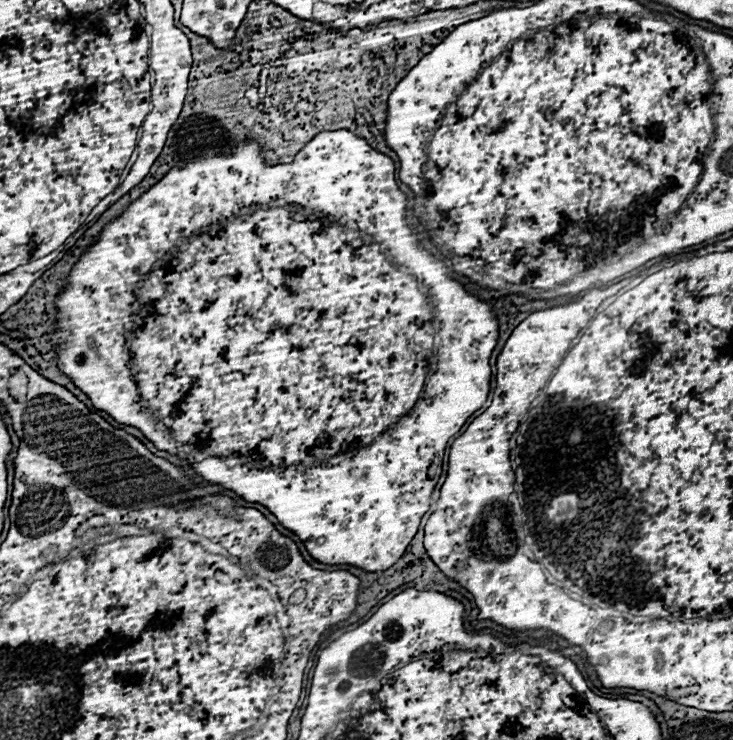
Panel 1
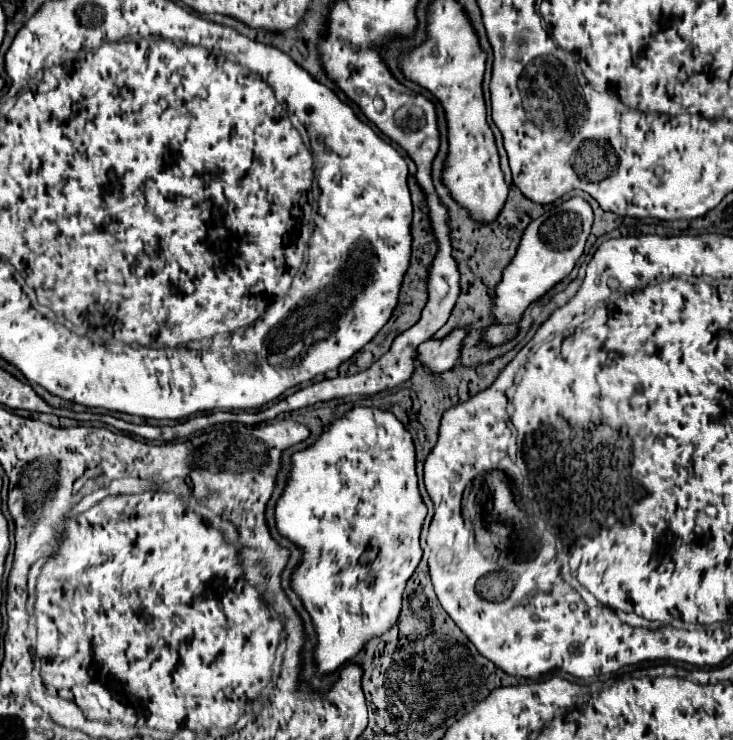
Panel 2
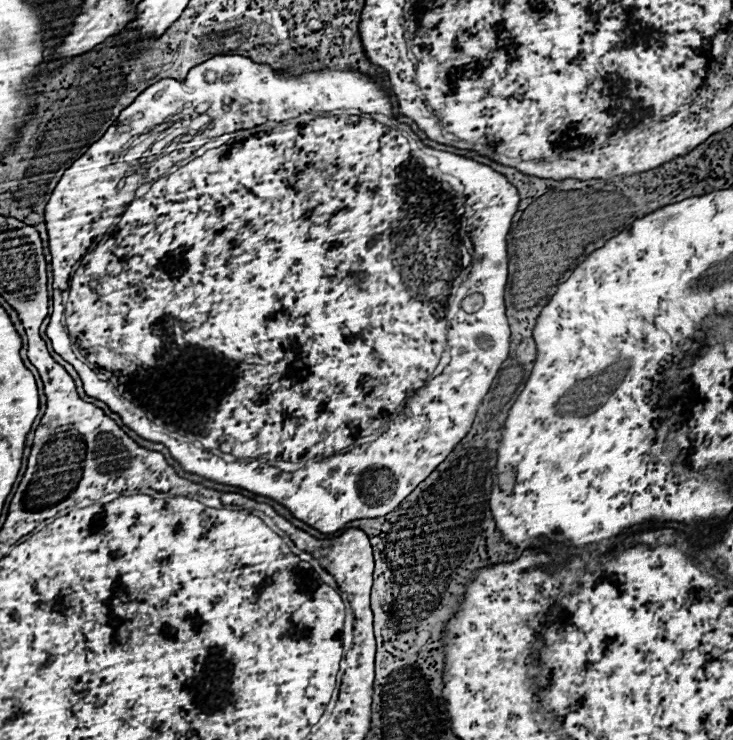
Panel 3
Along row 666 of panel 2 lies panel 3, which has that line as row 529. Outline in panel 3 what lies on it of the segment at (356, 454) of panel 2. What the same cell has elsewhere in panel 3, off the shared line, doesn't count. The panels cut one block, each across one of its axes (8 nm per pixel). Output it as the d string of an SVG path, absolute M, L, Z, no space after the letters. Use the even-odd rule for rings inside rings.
M220 54L220 56L214 56L214 58L210 58L210 60L206 60L206 62L204 62L204 64L198 64L198 66L194 66L194 68L192 68L192 70L190 70L190 72L188 72L188 78L186 78L186 82L178 82L178 80L172 80L172 78L164 78L164 80L158 80L158 82L156 82L156 84L152 84L152 86L148 86L148 88L146 88L146 90L144 90L144 92L142 92L142 94L140 94L140 96L138 96L138 98L136 98L136 100L134 100L134 102L132 102L132 104L130 104L130 106L128 106L128 108L124 108L124 110L122 110L122 112L120 112L120 116L118 116L118 124L116 124L116 122L114 122L114 124L112 124L112 126L110 126L110 128L108 128L108 130L106 130L106 134L104 134L104 136L102 136L102 138L100 138L100 140L98 140L98 142L94 142L94 144L92 144L92 146L90 146L90 148L88 148L88 152L86 152L86 154L84 154L84 156L80 156L80 158L78 158L78 160L76 160L76 162L74 162L74 164L72 164L72 166L70 166L70 168L68 168L68 170L66 170L66 172L64 172L64 176L62 176L62 180L60 180L60 182L58 182L58 186L56 186L56 188L54 188L54 192L52 192L52 196L50 196L50 200L48 200L48 204L46 204L46 214L44 214L44 216L46 216L46 226L48 226L48 236L50 236L50 252L52 252L52 274L53 274L53 284L52 284L52 286L53 286L53 291L54 291L54 293L53 293L53 312L52 312L52 316L50 316L50 318L52 318L52 320L50 320L50 324L48 324L48 330L46 330L46 334L48 334L48 336L50 336L50 340L51 340L51 342L52 342L52 347L53 347L53 349L54 349L54 350L56 350L56 352L58 352L58 354L60 354L60 356L62 356L62 358L64 358L64 360L66 360L66 361L67 361L67 362L68 362L68 363L70 363L70 364L71 364L71 365L72 365L72 366L74 366L74 368L76 368L76 372L78 372L78 374L80 374L80 378L82 378L82 382L84 382L84 390L86 390L86 394L88 394L88 396L94 396L94 398L100 398L100 394L102 394L102 398L104 398L104 400L102 400L102 402L106 402L106 404L108 404L108 406L110 406L110 410L112 410L112 412L116 412L116 414L118 414L118 416L120 416L120 418L122 418L122 420L124 420L124 424L126 424L126 426L128 426L128 428L132 428L132 430L136 430L136 432L138 432L138 434L140 434L140 436L142 436L142 438L146 438L146 440L152 440L152 442L162 442L162 444L166 444L166 446L168 446L168 450L170 450L170 454L172 454L172 456L174 456L174 460L178 460L178 462L180 462L180 466L182 466L182 468L184 468L184 470L186 470L186 472L192 472L192 474L198 474L198 476L204 476L204 478L210 478L210 480L216 480L216 482L220 482L220 484L230 484L230 486L240 486L240 488L246 488L246 490L250 490L250 492L254 492L254 494L260 494L260 496L268 496L268 498L272 498L272 500L276 500L276 502L280 502L280 504L282 504L282 506L286 506L286 508L288 508L288 510L290 510L290 512L292 512L292 514L294 514L294 518L298 518L298 520L302 520L302 522L306 522L306 524L310 524L310 526L312 526L312 528L316 528L316 530L320 530L320 528L324 528L324 530L320 530L320 532L326 532L326 534L328 534L328 532L336 532L336 530L342 530L342 528L344 528L344 524L346 524L346 522L350 522L350 520L356 520L356 518L378 518L378 516L386 516L386 514L388 514L388 512L392 512L392 510L394 510L394 508L396 508L396 506L398 506L398 504L400 504L400 502L402 502L402 500L404 500L404 498L406 498L406 496L408 496L408 494L410 494L410 492L412 492L412 490L414 490L414 488L416 488L416 486L418 486L418 484L420 484L420 482L422 482L422 480L426 480L426 476L430 476L430 472L432 472L432 470L434 470L434 468L436 468L436 466L438 466L438 464L440 464L440 462L442 462L442 460L444 460L444 458L446 458L446 456L448 456L448 454L450 454L450 452L452 452L452 448L454 448L454 446L456 446L456 444L458 444L458 442L460 442L460 440L462 440L462 438L464 438L464 436L466 436L466 432L468 432L468 430L470 430L470 426L472 426L472 420L474 420L474 416L476 416L476 410L478 410L478 406L480 406L480 402L482 402L482 398L484 398L484 396L486 396L486 392L488 392L488 390L490 390L490 384L492 384L492 380L494 380L494 378L496 378L496 374L498 374L498 370L500 370L500 364L502 364L502 362L504 362L504 360L506 360L506 358L508 358L508 346L510 346L510 328L508 328L508 322L506 322L506 314L504 314L504 310L506 310L506 308L504 308L504 288L506 288L506 278L508 278L508 254L506 254L506 236L508 236L508 232L510 232L510 222L512 222L512 216L514 216L514 214L516 214L516 210L518 210L518 202L520 202L520 198L518 198L518 190L516 190L516 188L514 188L514 186L512 186L512 184L510 184L510 182L508 182L508 180L506 180L506 176L504 176L504 174L500 174L500 172L496 172L496 170L492 170L492 168L490 168L490 166L486 166L486 164L480 164L480 162L476 162L476 160L472 160L472 158L466 158L466 156L456 156L456 154L452 154L452 152L442 152L442 150L434 150L434 148L428 148L428 146L424 146L424 144L422 144L422 142L420 142L420 140L418 140L418 142L416 142L416 144L412 144L412 142L406 142L406 138L404 138L404 136L402 136L402 134L400 134L400 132L398 132L398 130L394 130L394 128L390 128L390 127L388 127L388 126L385 126L385 125L383 125L383 124L382 124L382 123L380 123L380 122L378 122L378 121L376 121L376 120L372 120L372 118L370 118L370 117L369 117L369 116L357 116L357 115L351 115L351 116L346 116L346 115L342 115L342 114L343 114L343 113L345 113L345 112L347 112L347 111L348 111L348 110L351 110L351 113L354 113L354 111L356 111L356 109L357 109L357 111L358 111L358 110L360 110L360 111L361 111L361 112L362 112L362 113L364 113L364 114L369 114L369 115L371 115L371 114L373 114L373 113L380 113L380 114L383 114L383 115L388 115L388 116L393 116L393 106L392 106L392 104L390 104L390 96L388 96L388 94L386 94L386 90L384 90L384 88L380 88L380 86L378 86L378 84L376 84L376 82L374 82L374 80L372 80L372 78L368 78L368 76L366 76L366 74L360 74L360 72L352 72L352 70L340 70L340 72L332 72L332 70L320 70L320 72L306 72L306 74L302 74L302 76L290 76L290 74L278 74L278 72L274 72L274 70L272 70L272 68L270 68L270 66L264 66L264 64L256 64L256 62L252 62L252 60L250 60L250 58L244 58L244 56L222 56L222 54ZM224 74L232 74L232 80L230 80L230 82L224 82L224 80L222 80L222 76L224 76ZM190 102L192 102L192 106L194 106L194 104L198 104L198 102L210 102L210 108L208 108L208 110L206 110L206 114L208 114L208 116L212 116L212 122L210 122L210 128L216 128L216 130L218 130L218 132L222 132L222 134L230 134L230 132L238 132L238 130L240 130L240 131L239 131L239 141L242 141L242 142L230 142L230 144L226 144L226 146L220 146L220 148L214 148L214 150L209 150L209 149L213 149L213 139L211 139L211 140L209 140L209 141L208 141L208 142L207 142L207 143L206 143L206 144L205 144L205 145L204 145L204 146L202 146L202 147L200 147L200 148L199 148L199 149L198 149L198 150L197 150L197 151L196 151L196 155L197 155L197 156L198 156L198 158L194 158L194 160L192 160L192 162L190 162L190 164L186 164L186 160L184 160L184 161L182 161L182 162L179 162L179 163L178 163L178 164L175 164L175 165L174 165L174 166L172 166L172 168L170 168L170 170L168 170L168 172L167 172L167 173L173 173L173 172L174 172L174 171L176 171L176 172L174 172L174 174L170 174L170 176L166 176L166 178L160 178L160 180L156 180L156 182L154 182L154 184L152 184L152 188L150 188L150 187L147 187L147 184L144 184L144 185L142 185L142 186L140 186L140 187L139 187L139 188L138 188L138 189L137 189L137 190L136 190L136 191L135 191L135 196L134 196L134 197L135 197L135 198L136 198L136 199L137 199L137 198L138 198L138 200L132 200L132 202L130 202L130 204L128 204L128 200L120 200L120 198L118 198L118 192L116 192L116 176L112 176L112 172L110 172L110 166L112 166L112 160L114 160L114 158L116 158L116 156L118 156L118 150L120 150L120 148L122 148L122 146L124 146L124 144L126 144L126 142L128 142L128 138L130 138L130 136L136 136L136 134L140 134L140 132L146 132L146 130L150 130L150 128L152 128L152 126L156 126L156 124L162 124L162 120L166 120L166 118L168 118L168 116L170 116L170 115L174 115L174 114L177 114L177 113L179 113L179 112L180 112L180 111L181 111L181 110L182 110L182 109L183 109L183 108L184 108L184 104L190 104ZM302 113L321 113L321 114L324 114L324 113L328 113L328 114L331 114L331 115L330 115L330 116L322 116L322 118L314 118L314 120L310 120L310 122L308 122L308 124L304 124L304 123L293 123L293 122L291 122L291 121L289 121L289 122L284 122L284 121L286 121L286 120L288 120L288 118L294 118L294 117L297 117L297 116L299 116L299 115L300 115L300 114L302 114ZM268 120L276 120L276 122L278 122L278 124L277 124L277 125L276 125L276 126L275 126L275 127L274 127L274 128L272 128L272 129L269 129L269 130L259 130L259 129L258 129L258 124L264 124L264 122L268 122ZM84 170L90 170L90 178L86 178L86 180L82 180L82 182L78 182L78 176L80 176L80 172L84 172ZM120 212L124 212L124 216L122 216L122 220L120 220L120 224L118 224L118 226L116 226L116 228L118 228L118 230L116 230L116 232L112 232L112 234L110 234L110 236L106 236L106 238L104 238L104 240L100 240L100 238L98 238L98 236L104 236L104 234L108 234L108 232L110 232L110 228L112 228L112 226L114 226L114 224L116 224L116 220L118 220L118 218L120 218ZM65 290L68 290L68 292L70 292L70 296L68 296L68 302L66 302L66 310L65 310L65 307L64 307L64 305L63 305L63 303L62 303L62 297L61 297L61 293L62 293L62 292L64 292L64 291L65 291ZM478 294L480 294L480 298L478 298L478 302L476 302L476 304L478 304L478 306L476 306L476 304L474 304L474 308L470 308L470 306L468 306L468 308L466 308L466 304L468 304L468 300L470 300L470 296L478 296ZM444 348L445 348L445 350L446 350L446 349L449 349L449 348L450 348L450 356L452 356L452 360L450 360L450 364L448 364L448 366L446 366L446 368L444 368L444 372L442 372L442 374L438 374L438 376L436 376L436 378L432 378L432 380L426 380L426 374L428 374L428 373L432 373L432 372L433 372L433 371L434 371L434 369L435 369L435 367L433 367L433 364L438 364L438 362L440 362L440 356L442 356L442 352L444 352L444 351L445 351L445 350L444 350ZM418 388L420 388L420 392L416 392L416 396L412 396L412 400L408 400L408 404L404 404L404 400L406 400L406 398L408 398L408 396L410 396L410 394L412 394L412 392L414 392L414 390L418 390ZM389 416L390 416L390 420L388 420L388 424L384 424L384 426L386 426L386 428L384 428L384 432L382 432L382 434L380 434L380 436L378 436L378 440L374 440L374 442L370 442L370 444L362 444L362 446L358 446L358 448L354 448L354 450L352 450L352 452L348 452L348 454L336 454L336 452L340 452L340 450L342 450L342 448L346 448L346 446L350 446L350 444L352 444L352 442L354 442L354 438L358 438L358 437L365 437L365 436L369 436L369 435L372 435L372 434L375 434L375 433L377 433L377 432L378 432L378 428L377 428L377 423L378 423L378 421L379 421L379 419L380 419L380 418L388 418L388 417L389 417ZM166 432L178 432L178 434L184 434L184 436L188 436L188 438L190 438L190 440L194 440L194 442L200 442L200 444L206 444L206 446L209 446L209 447L206 447L206 446L204 446L204 448L205 448L205 449L208 449L208 450L211 450L211 449L219 449L219 450L222 450L222 452L228 452L228 454L234 454L234 456L236 456L236 458L260 458L260 456L264 456L264 458L266 458L266 460L272 460L272 462L274 462L274 460L288 460L288 462L298 462L298 460L300 460L300 458L304 458L304 456L306 456L306 458L314 458L314 456L328 456L328 458L324 458L324 460L320 460L320 462L314 462L314 464L308 464L308 466L304 466L304 468L300 468L300 470L296 470L296 472L282 472L282 470L280 470L280 469L279 469L279 468L277 468L277 467L274 467L274 466L272 466L272 465L270 465L270 464L269 464L269 463L267 463L267 462L265 462L265 463L262 463L262 462L259 462L259 461L258 461L258 460L254 460L254 461L250 461L250 460L236 460L236 461L235 461L235 462L224 462L224 460L222 460L222 458L220 458L220 456L216 456L216 454L212 454L212 452L208 452L208 450L204 450L204 448L200 448L200 446L198 446L198 444L194 444L194 442L188 442L188 443L184 443L184 442L176 442L176 448L172 448L172 437L170 437L170 435L169 435L169 434L168 434L168 433L166 433Z

